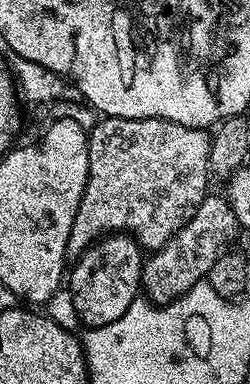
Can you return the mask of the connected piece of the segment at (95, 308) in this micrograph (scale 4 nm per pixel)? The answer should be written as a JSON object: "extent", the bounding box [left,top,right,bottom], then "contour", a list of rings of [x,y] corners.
{"extent":[69,234,144,328],"contour":[[[126,234],[104,236],[78,257],[74,261],[75,269],[69,272],[72,306],[78,323],[87,328],[100,328],[109,326],[109,322],[117,322],[140,295],[144,259],[135,237]]]}

